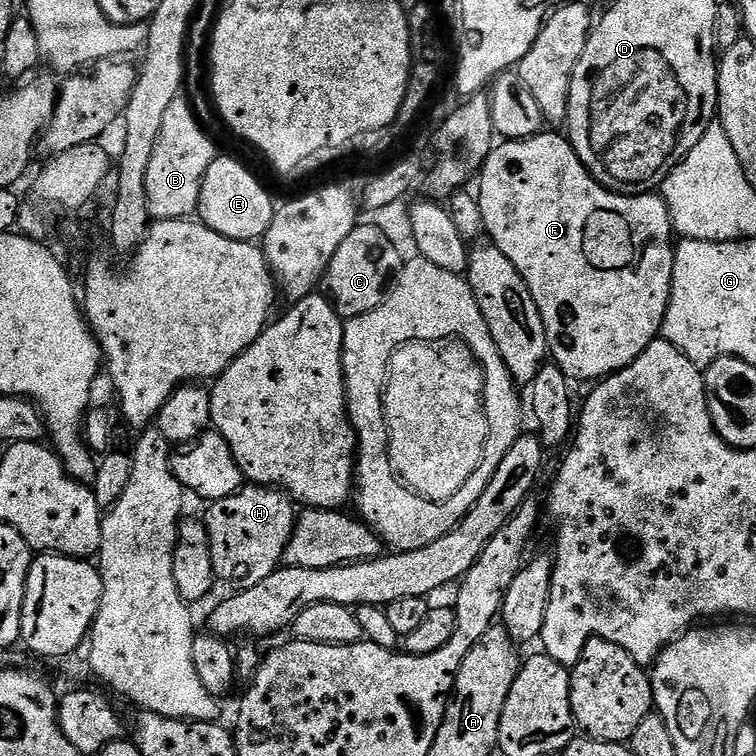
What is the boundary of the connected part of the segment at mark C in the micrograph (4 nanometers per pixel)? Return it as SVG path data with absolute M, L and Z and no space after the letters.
M357 223L328 264L327 291L336 306L336 312L343 319L349 320L376 309L388 295L403 265L404 257L378 225Z

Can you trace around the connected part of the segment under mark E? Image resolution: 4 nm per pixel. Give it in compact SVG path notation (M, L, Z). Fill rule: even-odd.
M217 155L214 162L210 162L210 170L206 172L203 182L202 194L200 195L199 219L210 230L222 234L231 240L246 240L249 242L259 241L270 230L274 203L272 196L260 185L260 180L244 164L239 164L232 156Z

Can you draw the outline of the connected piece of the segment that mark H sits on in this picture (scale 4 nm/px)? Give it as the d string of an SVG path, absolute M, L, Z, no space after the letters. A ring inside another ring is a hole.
M244 486L226 498L211 501L207 508L208 516L203 521L217 581L229 580L240 584L236 586L241 589L253 588L281 567L298 515L297 505L287 492L267 486Z

